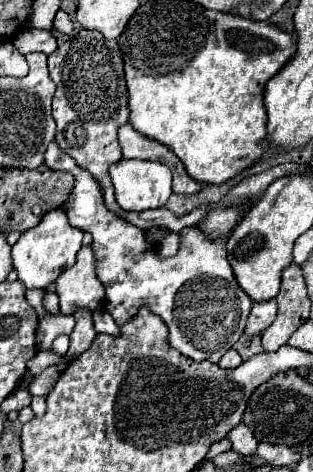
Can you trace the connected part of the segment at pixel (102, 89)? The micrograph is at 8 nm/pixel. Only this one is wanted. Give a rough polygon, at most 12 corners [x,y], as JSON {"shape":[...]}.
{"shape":[[82,29],[48,57],[56,143],[144,231],[204,217],[122,211],[108,167],[130,119],[118,43]]}

